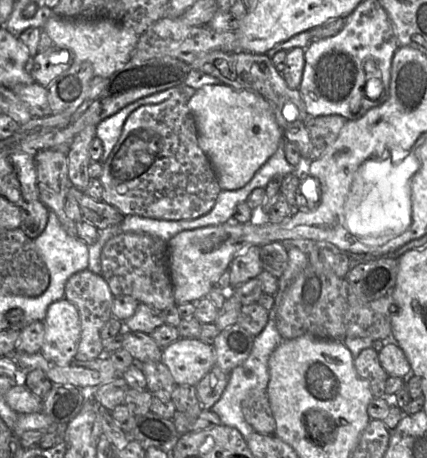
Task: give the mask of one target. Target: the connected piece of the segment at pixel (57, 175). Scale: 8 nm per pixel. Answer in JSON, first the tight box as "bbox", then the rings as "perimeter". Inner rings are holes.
{"bbox":[35,149,77,236],"perimeter":[[[54,149],[41,150],[35,155],[35,165],[40,201],[50,212],[57,216],[62,227],[69,235],[77,236],[77,222],[70,219],[64,210],[66,194],[69,188],[73,186],[68,175],[67,154]]]}

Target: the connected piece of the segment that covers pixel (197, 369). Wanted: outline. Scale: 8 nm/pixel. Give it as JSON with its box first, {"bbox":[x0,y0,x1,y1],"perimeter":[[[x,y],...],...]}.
{"bbox":[161,337,215,387],"perimeter":[[[180,337],[162,350],[161,361],[176,385],[194,387],[215,367],[215,352],[199,338]]]}

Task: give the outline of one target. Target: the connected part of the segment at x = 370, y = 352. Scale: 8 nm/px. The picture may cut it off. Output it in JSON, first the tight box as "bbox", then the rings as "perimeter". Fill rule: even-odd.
{"bbox":[353,348,389,397],"perimeter":[[[366,348],[354,357],[353,363],[358,375],[368,381],[373,397],[385,397],[389,376],[380,363],[378,352],[373,348]]]}

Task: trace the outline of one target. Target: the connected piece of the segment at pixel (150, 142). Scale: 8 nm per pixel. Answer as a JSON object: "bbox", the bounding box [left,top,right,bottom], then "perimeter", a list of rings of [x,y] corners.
{"bbox":[99,100,222,221],"perimeter":[[[175,100],[144,105],[129,115],[117,144],[103,164],[99,180],[104,189],[102,201],[124,216],[167,221],[194,220],[206,215],[222,190],[209,158],[199,147],[197,126],[188,105]]]}

